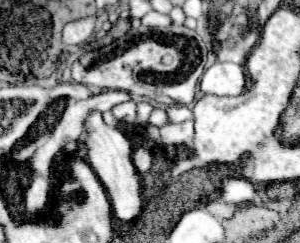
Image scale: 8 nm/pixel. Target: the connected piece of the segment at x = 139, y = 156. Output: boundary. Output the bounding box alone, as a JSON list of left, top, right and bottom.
[132,145,151,174]

